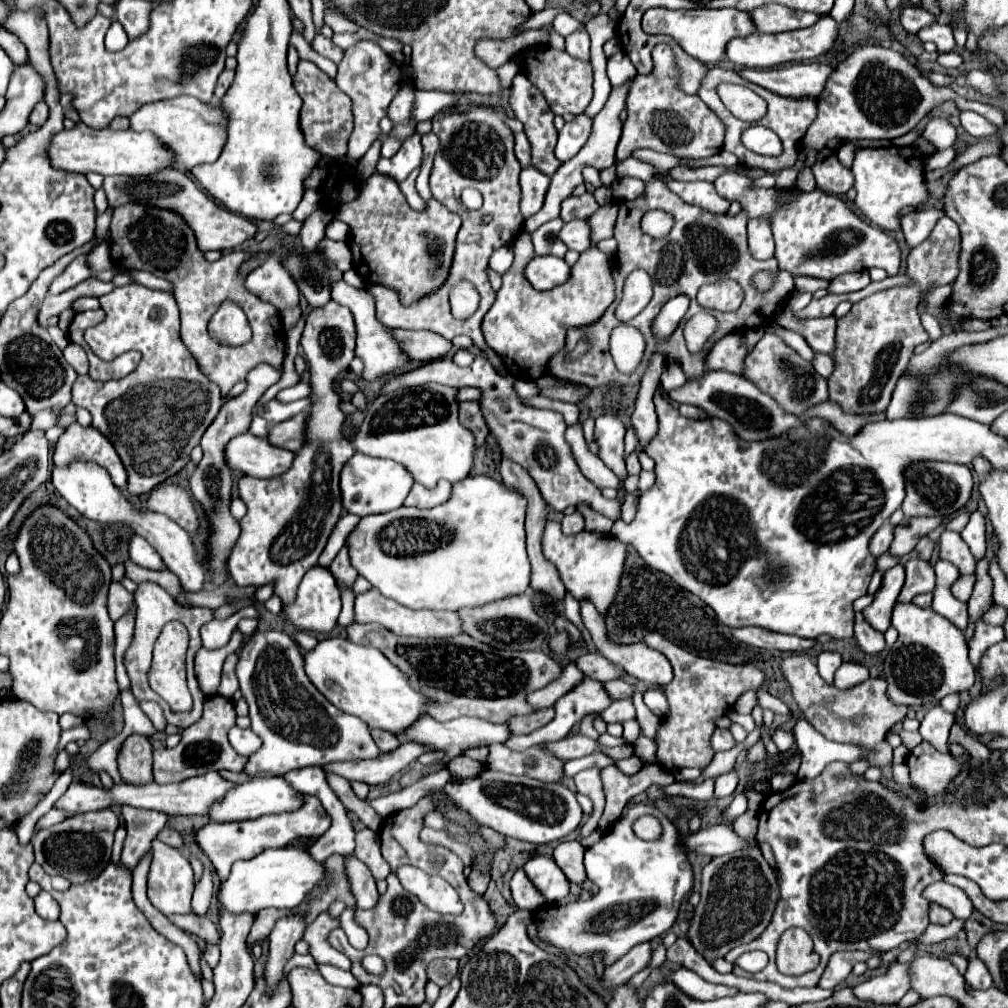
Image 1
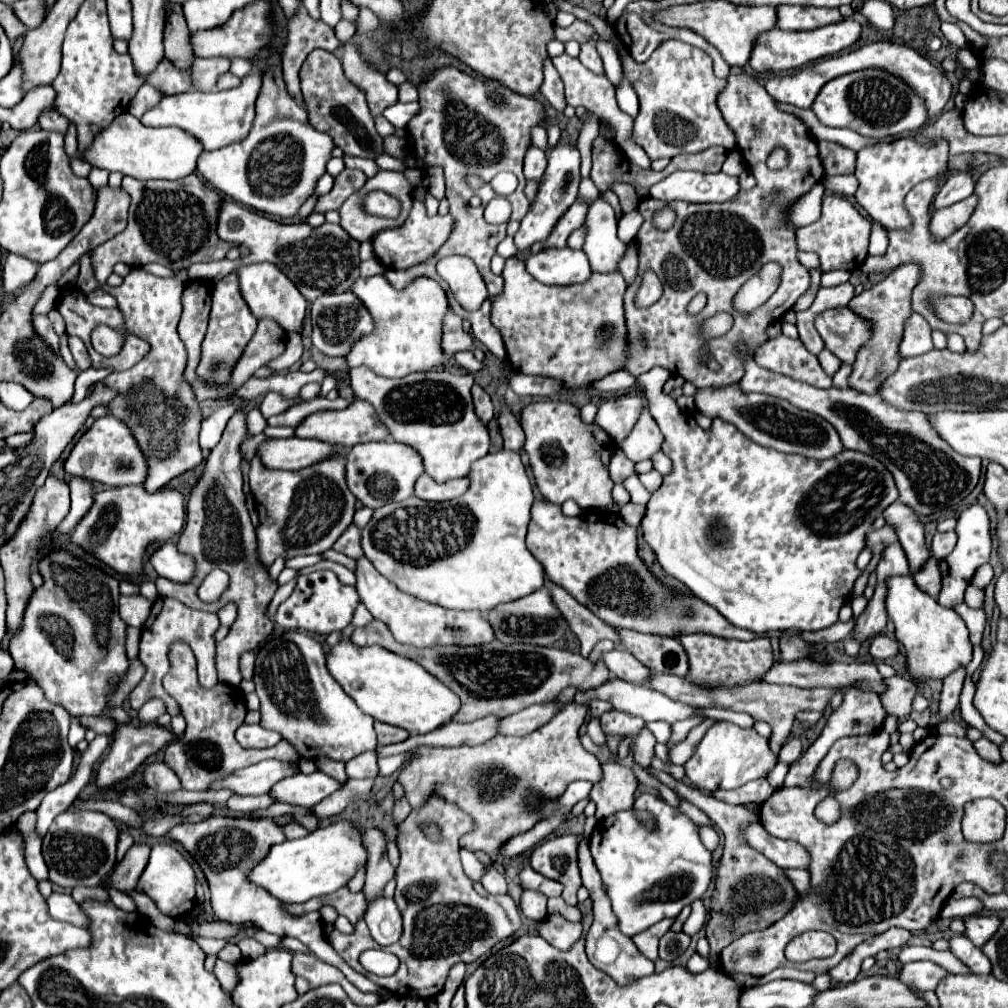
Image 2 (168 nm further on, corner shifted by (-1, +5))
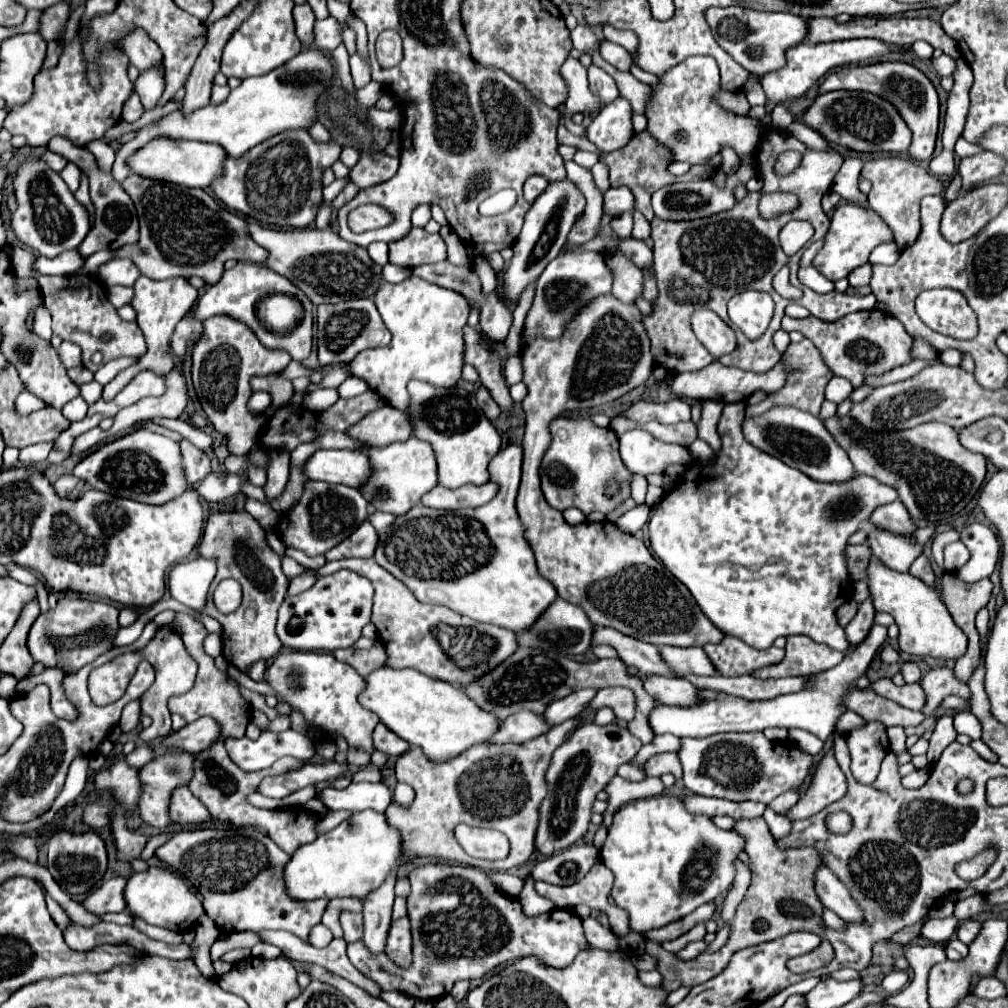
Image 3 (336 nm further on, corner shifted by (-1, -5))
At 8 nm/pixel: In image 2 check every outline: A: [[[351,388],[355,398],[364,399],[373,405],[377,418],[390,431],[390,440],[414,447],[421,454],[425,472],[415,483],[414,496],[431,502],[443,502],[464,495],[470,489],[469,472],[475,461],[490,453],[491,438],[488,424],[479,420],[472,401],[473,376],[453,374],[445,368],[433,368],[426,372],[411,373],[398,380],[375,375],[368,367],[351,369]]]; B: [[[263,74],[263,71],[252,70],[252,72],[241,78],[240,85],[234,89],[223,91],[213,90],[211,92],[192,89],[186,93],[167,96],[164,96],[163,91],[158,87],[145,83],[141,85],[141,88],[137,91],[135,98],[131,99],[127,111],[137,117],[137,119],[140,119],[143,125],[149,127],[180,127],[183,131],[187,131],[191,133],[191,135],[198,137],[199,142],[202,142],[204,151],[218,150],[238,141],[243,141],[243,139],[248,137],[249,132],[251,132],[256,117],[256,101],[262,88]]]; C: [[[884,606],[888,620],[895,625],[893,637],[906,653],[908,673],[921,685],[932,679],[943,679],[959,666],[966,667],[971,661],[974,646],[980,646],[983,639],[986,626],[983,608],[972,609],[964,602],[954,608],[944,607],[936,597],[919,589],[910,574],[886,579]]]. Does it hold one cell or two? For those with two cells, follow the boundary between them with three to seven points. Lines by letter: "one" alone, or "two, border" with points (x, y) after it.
A: two, border (425, 472), (438, 481), (458, 478), (460, 476), (467, 477)
B: two, border (164, 96), (152, 107), (140, 118)
C: two, border (954, 608), (954, 611), (964, 622), (969, 633), (968, 638), (974, 645)

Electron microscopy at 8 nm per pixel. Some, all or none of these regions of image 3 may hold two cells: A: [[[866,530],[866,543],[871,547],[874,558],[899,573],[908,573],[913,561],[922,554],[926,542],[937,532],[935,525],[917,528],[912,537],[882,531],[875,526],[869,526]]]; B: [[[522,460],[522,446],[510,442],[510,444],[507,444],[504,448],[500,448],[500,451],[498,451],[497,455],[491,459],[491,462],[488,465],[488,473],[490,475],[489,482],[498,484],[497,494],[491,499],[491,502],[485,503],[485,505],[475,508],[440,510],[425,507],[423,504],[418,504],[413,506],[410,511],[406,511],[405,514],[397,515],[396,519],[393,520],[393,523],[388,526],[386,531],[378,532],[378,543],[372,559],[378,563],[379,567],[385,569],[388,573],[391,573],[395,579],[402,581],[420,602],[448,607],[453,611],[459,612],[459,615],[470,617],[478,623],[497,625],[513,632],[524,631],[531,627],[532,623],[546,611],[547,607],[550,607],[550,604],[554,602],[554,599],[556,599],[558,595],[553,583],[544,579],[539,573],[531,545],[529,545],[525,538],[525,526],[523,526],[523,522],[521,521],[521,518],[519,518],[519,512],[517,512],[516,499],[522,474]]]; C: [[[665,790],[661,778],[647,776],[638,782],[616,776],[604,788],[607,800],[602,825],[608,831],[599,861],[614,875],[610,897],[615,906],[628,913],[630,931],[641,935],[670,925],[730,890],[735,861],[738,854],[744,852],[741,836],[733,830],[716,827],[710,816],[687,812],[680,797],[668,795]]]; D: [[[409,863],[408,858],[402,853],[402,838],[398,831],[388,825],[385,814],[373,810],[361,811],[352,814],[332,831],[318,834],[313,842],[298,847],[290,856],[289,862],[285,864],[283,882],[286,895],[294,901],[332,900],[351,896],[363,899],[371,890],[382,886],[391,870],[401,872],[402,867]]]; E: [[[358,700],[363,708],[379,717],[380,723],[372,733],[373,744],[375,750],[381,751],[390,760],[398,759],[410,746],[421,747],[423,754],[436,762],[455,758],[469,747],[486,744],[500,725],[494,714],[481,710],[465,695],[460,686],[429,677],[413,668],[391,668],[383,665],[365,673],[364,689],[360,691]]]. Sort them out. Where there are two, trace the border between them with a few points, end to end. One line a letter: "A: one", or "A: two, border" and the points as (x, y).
A: one
B: one
C: two, border (665, 794), (662, 793), (628, 802), (613, 814), (610, 825), (607, 827)
D: one
E: two, border (380, 722), (395, 733), (410, 745)

